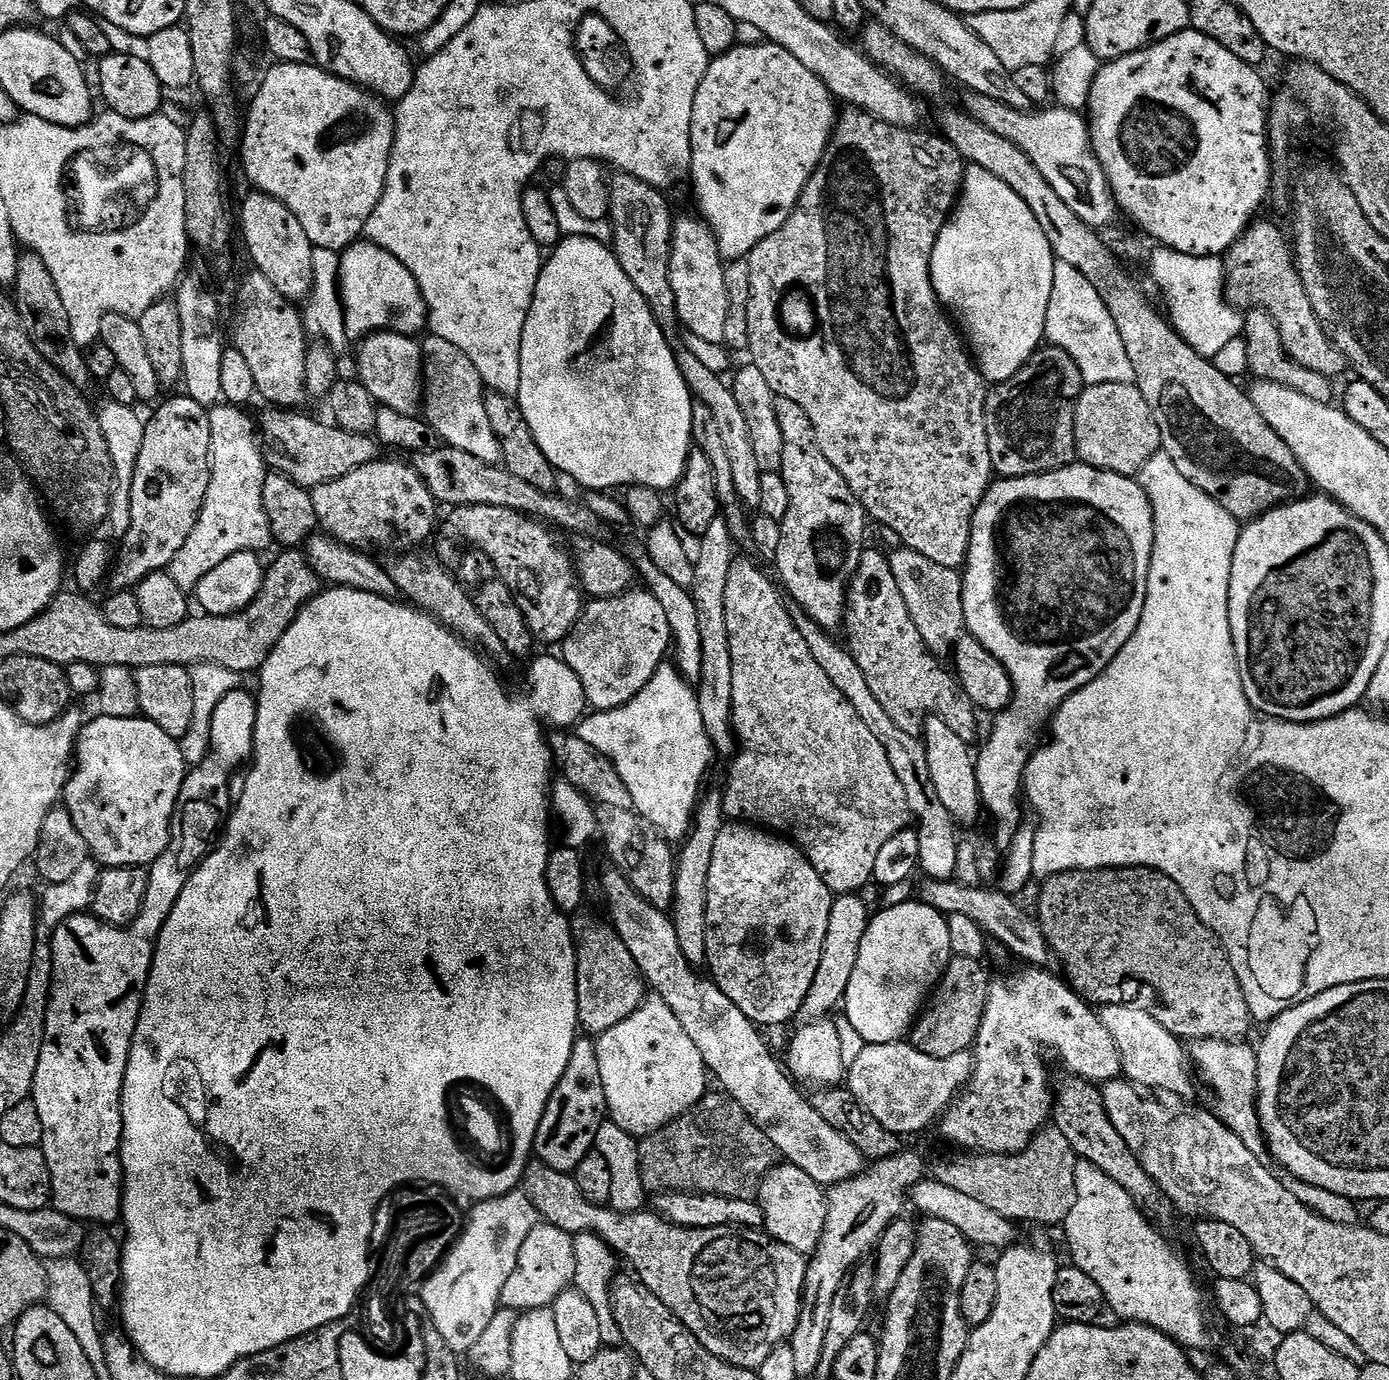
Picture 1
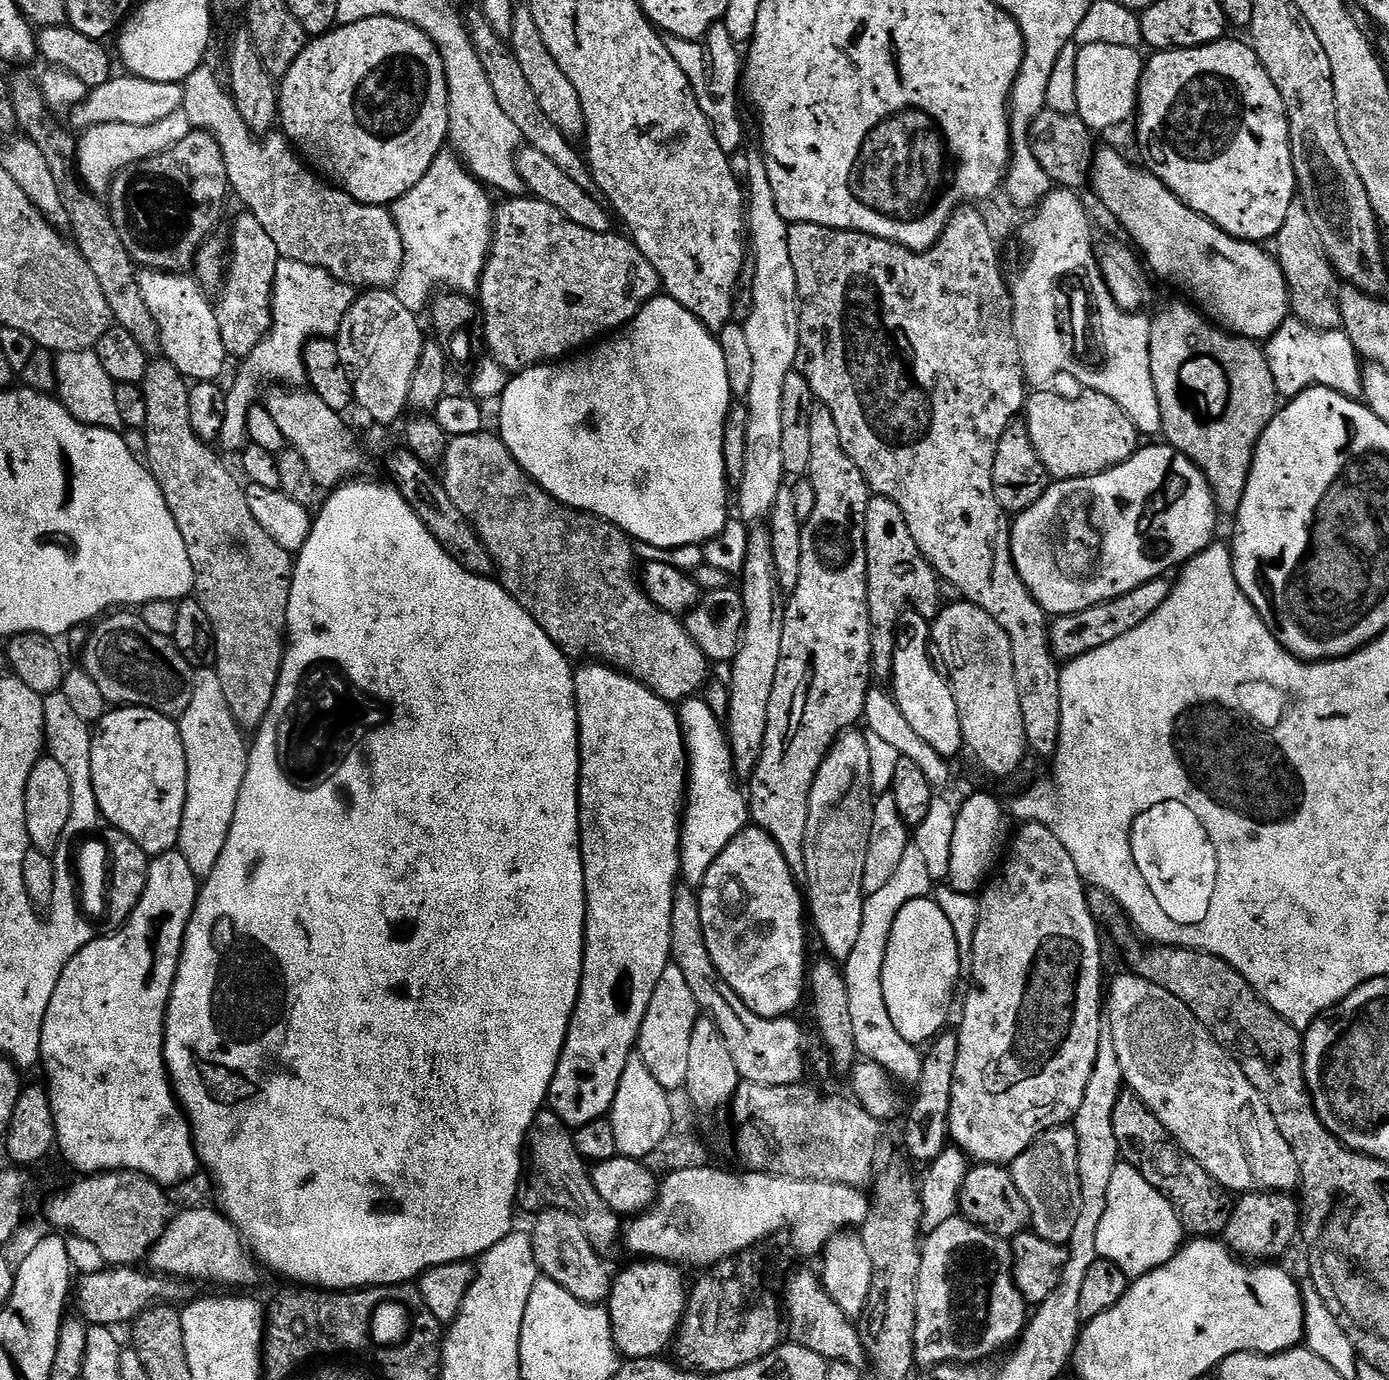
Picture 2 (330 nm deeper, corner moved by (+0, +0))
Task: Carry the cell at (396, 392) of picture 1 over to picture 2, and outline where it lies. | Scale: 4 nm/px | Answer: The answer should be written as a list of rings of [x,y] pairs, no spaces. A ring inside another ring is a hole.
[[[371,289],[357,297],[350,310],[343,318],[342,326],[336,335],[336,343],[343,364],[351,374],[354,383],[355,403],[362,406],[380,426],[390,426],[409,405],[409,392],[412,389],[414,374],[420,362],[425,346],[419,315],[404,306],[395,291],[389,289]]]

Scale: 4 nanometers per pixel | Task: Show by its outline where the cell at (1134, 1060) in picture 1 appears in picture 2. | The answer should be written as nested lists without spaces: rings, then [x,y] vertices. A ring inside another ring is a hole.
[[[1135,974],[1127,975],[1116,976],[1113,980],[1111,977],[1106,988],[1106,1028],[1114,1038],[1114,1050],[1118,1050],[1118,1066],[1122,1066],[1125,1085],[1156,1115],[1158,1122],[1162,1122],[1162,1126],[1166,1126],[1166,1130],[1172,1139],[1177,1144],[1182,1145],[1204,1167],[1206,1174],[1213,1176],[1229,1192],[1233,1194],[1247,1194],[1249,1192],[1291,1193],[1300,1182],[1300,1167],[1294,1158],[1294,1150],[1290,1150],[1286,1138],[1282,1138],[1282,1130],[1278,1130],[1278,1122],[1274,1122],[1274,1114],[1270,1114],[1270,1106],[1262,1098],[1262,1094],[1258,1094],[1258,1090],[1254,1090],[1250,1078],[1246,1078],[1240,1063],[1212,1037],[1210,1029],[1193,1014],[1190,1006],[1186,1006],[1186,1002],[1174,998],[1174,994],[1170,994],[1170,990],[1166,990],[1154,982],[1143,980],[1142,977]]]

